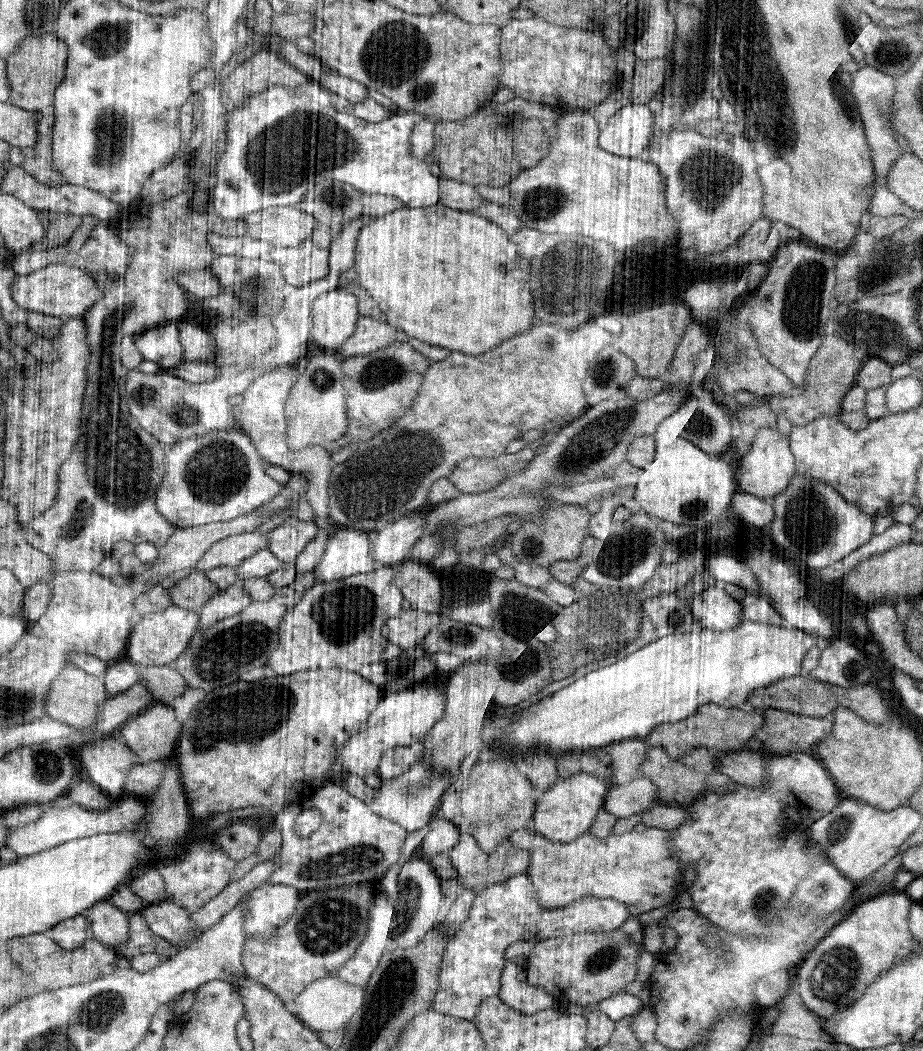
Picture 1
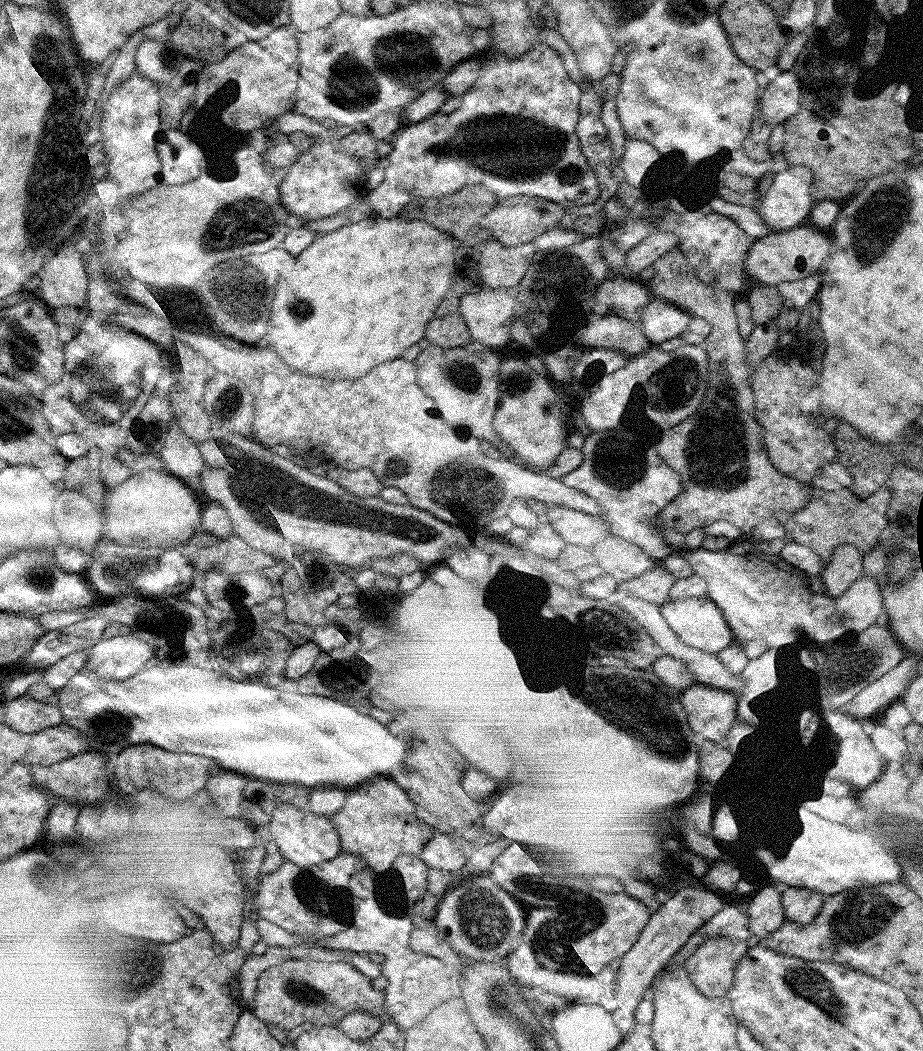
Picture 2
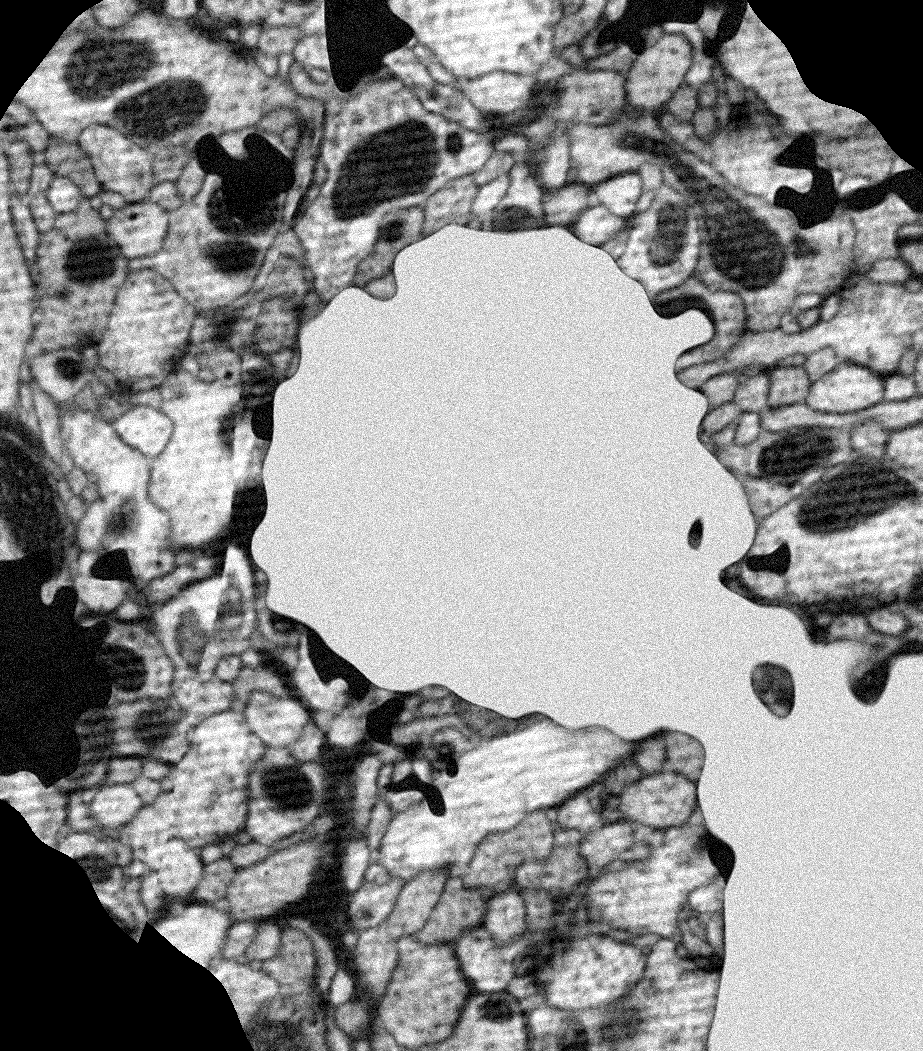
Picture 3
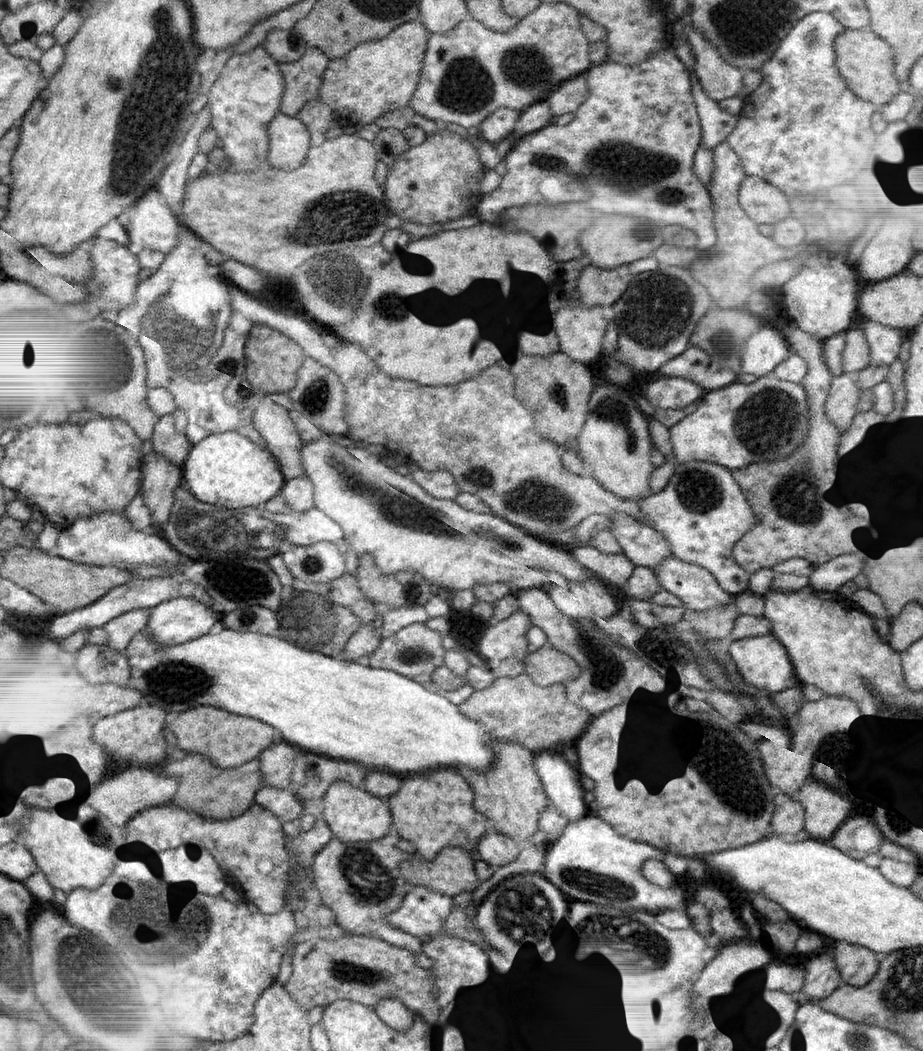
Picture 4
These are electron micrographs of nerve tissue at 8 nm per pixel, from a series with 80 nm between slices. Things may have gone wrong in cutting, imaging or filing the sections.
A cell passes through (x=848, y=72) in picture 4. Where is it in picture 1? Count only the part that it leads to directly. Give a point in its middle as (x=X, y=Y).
(x=34, y=72)

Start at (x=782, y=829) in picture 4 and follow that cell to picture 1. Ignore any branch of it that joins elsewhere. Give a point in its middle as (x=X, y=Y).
(x=141, y=779)

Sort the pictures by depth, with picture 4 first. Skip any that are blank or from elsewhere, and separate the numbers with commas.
4, 2, 3, 1

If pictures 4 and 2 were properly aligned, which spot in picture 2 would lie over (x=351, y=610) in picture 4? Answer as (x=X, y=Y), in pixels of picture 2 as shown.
(x=279, y=637)

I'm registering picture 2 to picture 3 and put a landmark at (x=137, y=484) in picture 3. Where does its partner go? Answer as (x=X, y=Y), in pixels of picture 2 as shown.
(x=138, y=191)

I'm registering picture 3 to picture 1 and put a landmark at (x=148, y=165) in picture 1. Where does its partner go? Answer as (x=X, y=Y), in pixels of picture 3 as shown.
(x=497, y=63)

